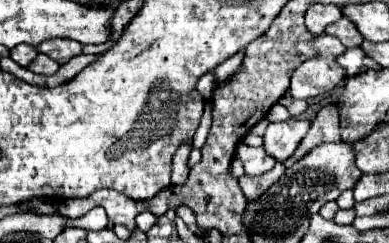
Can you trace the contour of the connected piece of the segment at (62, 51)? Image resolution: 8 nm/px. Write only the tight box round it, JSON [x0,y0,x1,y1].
[38,38,82,66]

